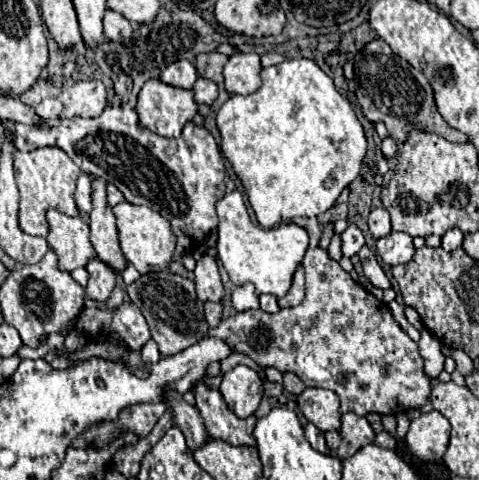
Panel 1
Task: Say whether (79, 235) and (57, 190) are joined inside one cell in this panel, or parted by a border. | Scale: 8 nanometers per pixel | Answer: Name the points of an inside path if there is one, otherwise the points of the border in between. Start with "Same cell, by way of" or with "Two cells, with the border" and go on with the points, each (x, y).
Two cells, with the border (45, 237), (48, 232), (46, 213), (50, 209), (56, 209), (56, 211), (60, 211), (60, 213), (65, 213), (66, 215), (81, 216)

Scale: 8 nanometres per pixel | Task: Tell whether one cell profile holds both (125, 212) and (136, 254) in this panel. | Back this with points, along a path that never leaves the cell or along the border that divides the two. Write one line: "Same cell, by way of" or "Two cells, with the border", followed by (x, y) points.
Same cell, by way of (130, 251)

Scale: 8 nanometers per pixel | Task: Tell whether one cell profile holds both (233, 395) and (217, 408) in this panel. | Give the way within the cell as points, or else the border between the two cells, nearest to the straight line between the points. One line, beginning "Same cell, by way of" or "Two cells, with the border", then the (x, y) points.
Two cells, with the border (219, 389), (231, 412), (234, 412), (242, 419), (255, 415)

